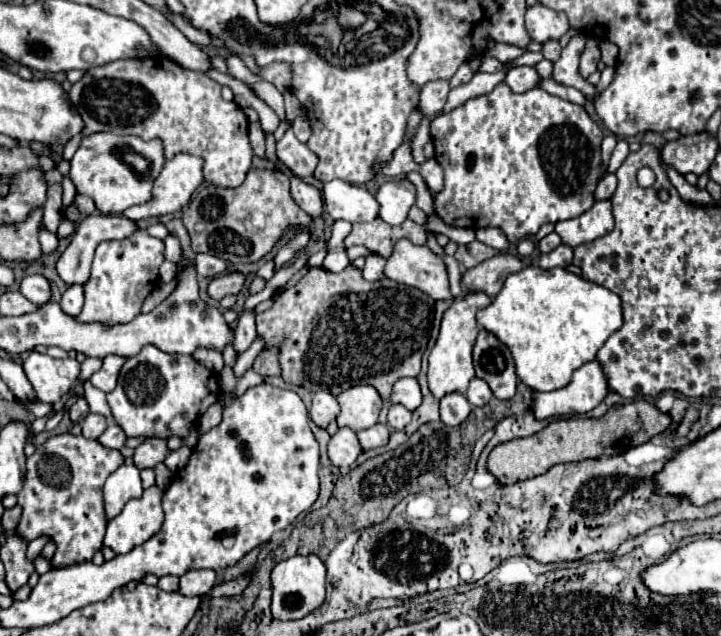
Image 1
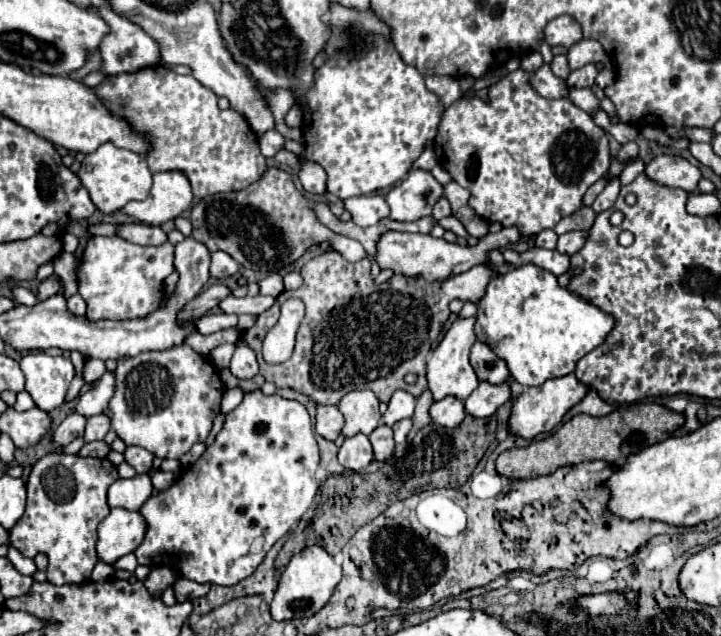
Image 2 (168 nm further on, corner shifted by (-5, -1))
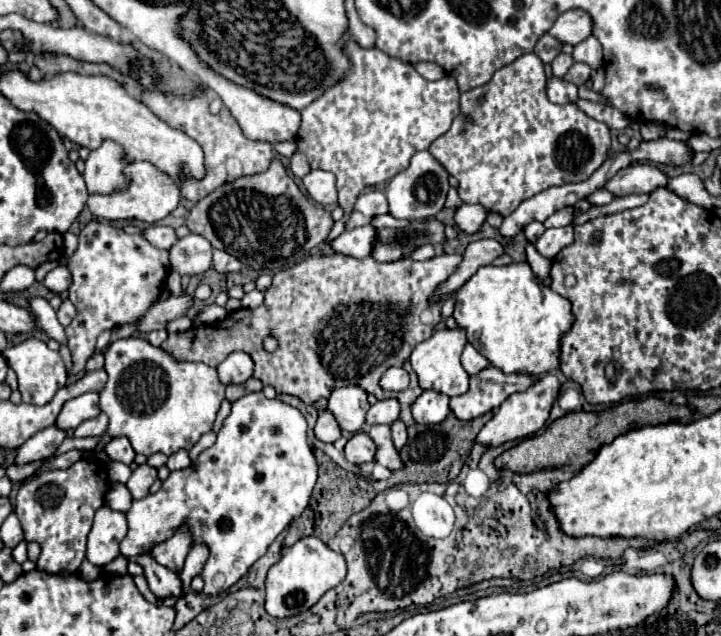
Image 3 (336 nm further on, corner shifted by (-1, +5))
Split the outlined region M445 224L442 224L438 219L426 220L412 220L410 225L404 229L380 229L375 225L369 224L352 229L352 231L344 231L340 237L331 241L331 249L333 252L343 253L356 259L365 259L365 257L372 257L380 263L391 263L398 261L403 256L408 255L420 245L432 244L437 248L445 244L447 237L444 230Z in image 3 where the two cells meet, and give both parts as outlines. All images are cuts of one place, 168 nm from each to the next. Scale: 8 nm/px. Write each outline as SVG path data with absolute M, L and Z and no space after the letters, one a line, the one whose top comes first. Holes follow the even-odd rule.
M434 218L426 222L412 220L404 229L383 228L371 257L380 263L391 263L425 243L438 248L447 240L444 227L445 224Z
M372 224L352 229L352 231L344 231L340 237L331 241L331 249L333 252L343 253L356 259L371 257L380 232L381 229Z

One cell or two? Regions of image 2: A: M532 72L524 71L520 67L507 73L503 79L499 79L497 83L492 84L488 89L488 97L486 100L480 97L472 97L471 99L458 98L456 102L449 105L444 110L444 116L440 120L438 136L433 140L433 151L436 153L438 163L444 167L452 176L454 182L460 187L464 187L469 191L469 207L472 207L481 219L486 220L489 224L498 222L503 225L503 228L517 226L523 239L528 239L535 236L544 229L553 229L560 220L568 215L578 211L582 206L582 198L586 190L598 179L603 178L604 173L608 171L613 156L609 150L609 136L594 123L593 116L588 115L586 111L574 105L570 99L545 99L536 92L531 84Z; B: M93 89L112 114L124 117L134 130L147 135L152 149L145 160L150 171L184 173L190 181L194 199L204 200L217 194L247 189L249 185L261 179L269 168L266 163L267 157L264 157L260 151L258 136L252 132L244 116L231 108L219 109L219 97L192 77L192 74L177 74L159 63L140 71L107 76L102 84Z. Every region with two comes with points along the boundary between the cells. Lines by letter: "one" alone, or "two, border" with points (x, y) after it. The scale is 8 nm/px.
A: one
B: one

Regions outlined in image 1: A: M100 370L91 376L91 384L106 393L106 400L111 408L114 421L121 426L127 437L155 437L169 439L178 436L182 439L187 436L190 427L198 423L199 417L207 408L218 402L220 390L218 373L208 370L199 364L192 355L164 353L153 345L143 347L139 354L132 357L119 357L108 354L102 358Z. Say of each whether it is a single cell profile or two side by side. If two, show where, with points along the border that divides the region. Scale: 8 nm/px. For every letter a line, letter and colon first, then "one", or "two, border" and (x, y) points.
A: two, border (128, 357), (119, 370), (115, 387), (106, 393)

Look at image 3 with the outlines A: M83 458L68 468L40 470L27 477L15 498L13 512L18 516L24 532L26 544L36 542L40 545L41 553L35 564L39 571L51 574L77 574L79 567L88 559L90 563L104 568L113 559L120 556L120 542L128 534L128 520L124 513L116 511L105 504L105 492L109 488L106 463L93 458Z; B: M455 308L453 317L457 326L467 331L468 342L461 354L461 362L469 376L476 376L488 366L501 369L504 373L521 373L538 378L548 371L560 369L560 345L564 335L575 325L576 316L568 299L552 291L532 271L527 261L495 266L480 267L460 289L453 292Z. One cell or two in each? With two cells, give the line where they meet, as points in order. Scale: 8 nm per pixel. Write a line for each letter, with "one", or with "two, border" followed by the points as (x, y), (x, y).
A: two, border (104, 503), (95, 512), (92, 519), (92, 524), (86, 537), (85, 558)
B: two, border (468, 342), (481, 353), (491, 365)

